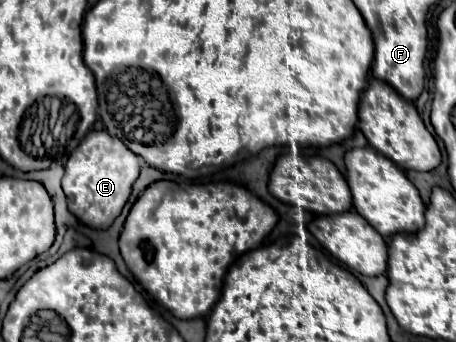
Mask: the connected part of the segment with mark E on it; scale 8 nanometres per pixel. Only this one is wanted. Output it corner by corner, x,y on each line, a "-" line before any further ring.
90,131
66,161
62,189
68,197
70,213
92,229
108,229
128,203
140,167
138,155
134,155
120,139
114,139
108,131

